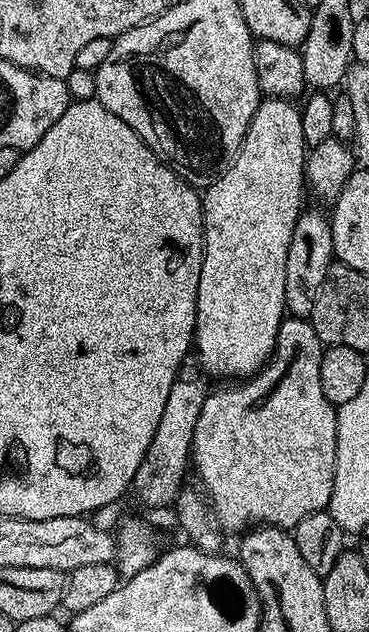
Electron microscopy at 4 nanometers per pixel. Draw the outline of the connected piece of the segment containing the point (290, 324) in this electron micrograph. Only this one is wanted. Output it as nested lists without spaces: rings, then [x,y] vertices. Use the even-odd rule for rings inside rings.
[[[286,317],[280,323],[280,332],[276,338],[276,348],[272,350],[272,357],[265,363],[261,371],[245,378],[243,381],[232,381],[227,385],[220,385],[217,389],[209,390],[206,401],[202,405],[202,413],[198,413],[198,425],[194,425],[194,437],[192,438],[191,466],[196,467],[196,475],[200,478],[199,486],[206,496],[212,516],[216,519],[221,532],[240,531],[251,528],[253,525],[267,525],[270,527],[283,527],[295,529],[302,520],[314,513],[325,510],[330,501],[330,493],[334,489],[334,465],[336,464],[336,413],[337,408],[326,399],[322,393],[319,366],[322,365],[322,357],[325,344],[321,343],[318,333],[313,329],[311,322],[304,317]]]

